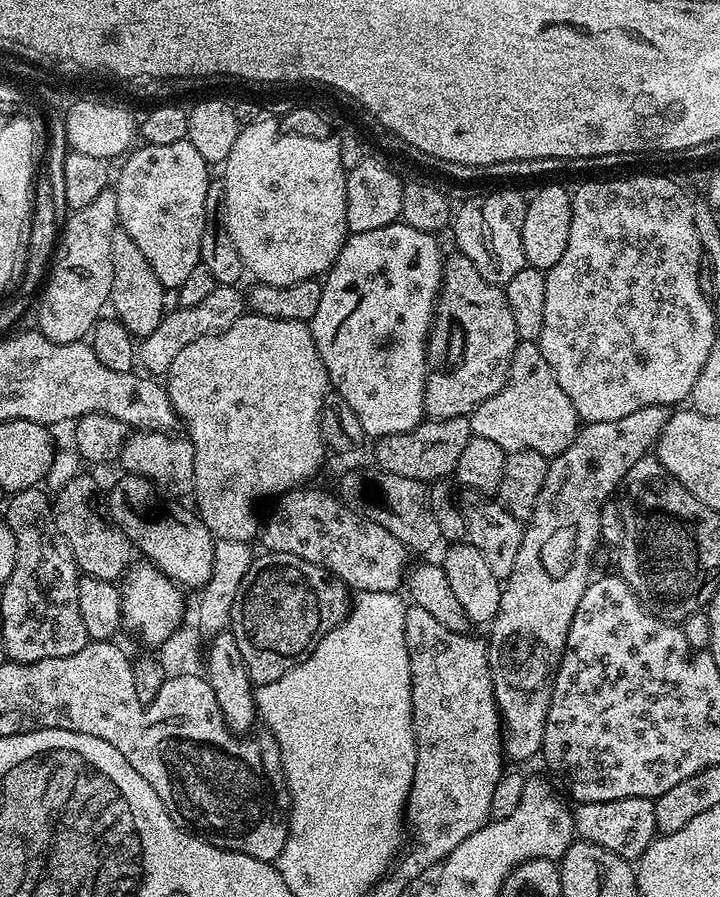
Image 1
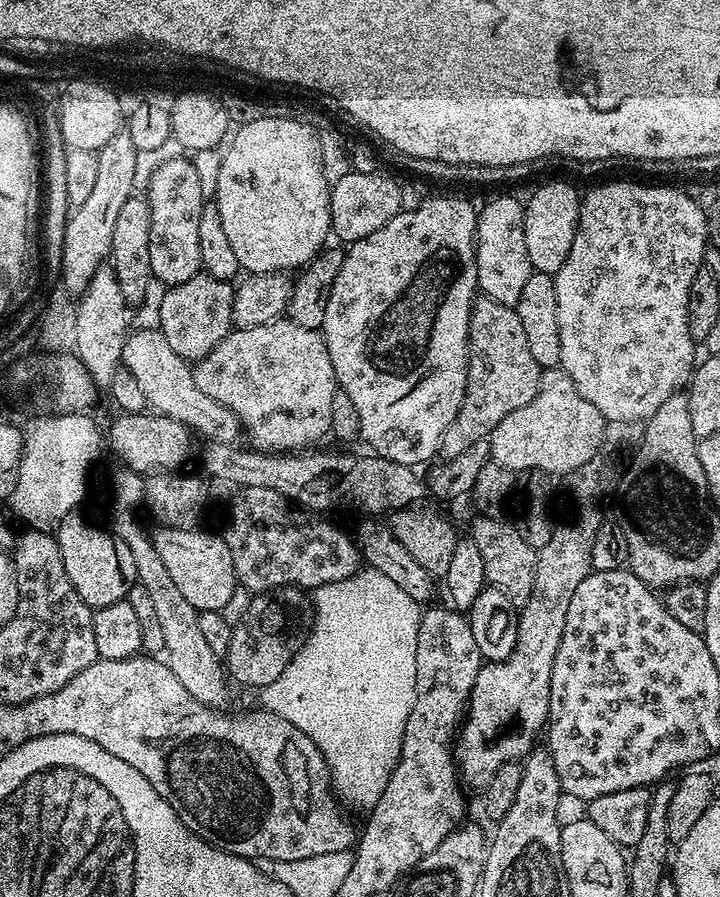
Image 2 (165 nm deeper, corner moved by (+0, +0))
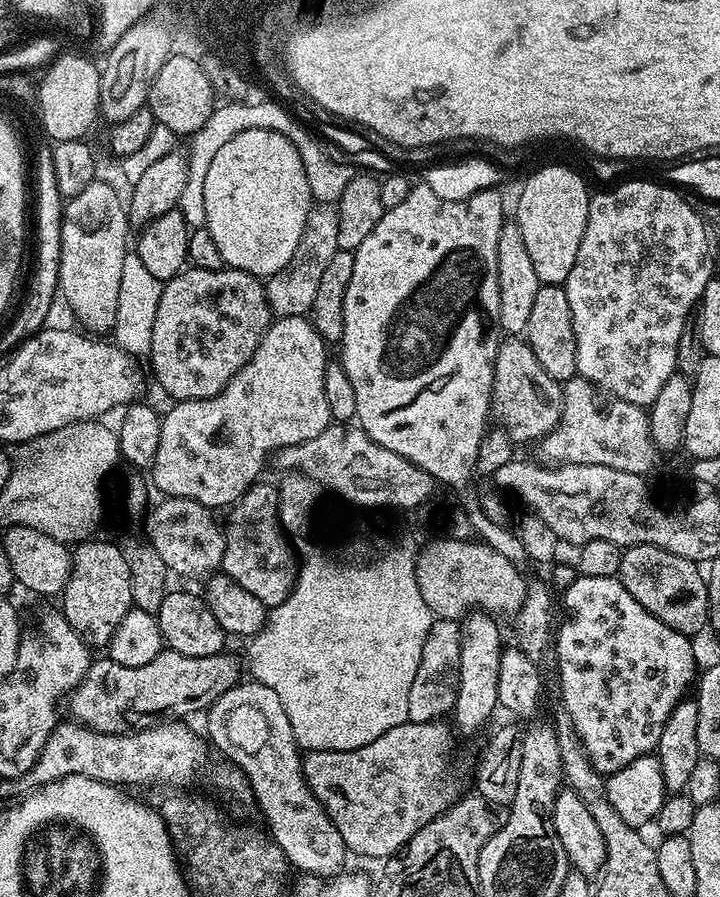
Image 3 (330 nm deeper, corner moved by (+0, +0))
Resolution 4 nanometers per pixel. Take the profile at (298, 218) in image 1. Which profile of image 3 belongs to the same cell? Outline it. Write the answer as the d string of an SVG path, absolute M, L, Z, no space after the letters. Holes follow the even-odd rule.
M274 129L244 130L219 147L206 173L205 222L227 267L267 278L273 276L272 268L280 272L283 269L280 264L286 267L284 260L290 262L288 252L294 254L292 244L298 246L304 233L300 224L296 224L296 216L300 216L300 167L303 165L291 141Z

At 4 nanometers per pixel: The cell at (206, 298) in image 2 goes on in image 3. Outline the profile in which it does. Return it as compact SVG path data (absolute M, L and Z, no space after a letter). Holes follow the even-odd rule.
M227 266L218 270L202 270L201 268L185 267L184 271L178 273L174 278L163 281L160 297L158 298L158 314L154 314L154 334L150 338L150 361L152 360L152 372L156 375L158 383L164 387L164 392L168 396L173 396L173 401L181 400L209 400L212 396L224 391L225 386L231 380L237 379L242 370L242 366L251 360L254 350L264 337L265 330L274 319L274 313L268 306L268 300L264 297L265 281L259 276L252 276L249 272L243 272L237 268Z

